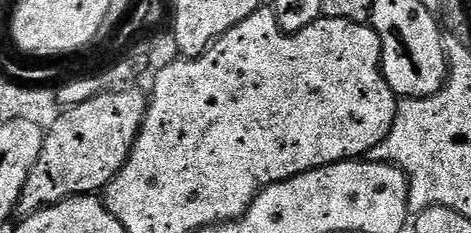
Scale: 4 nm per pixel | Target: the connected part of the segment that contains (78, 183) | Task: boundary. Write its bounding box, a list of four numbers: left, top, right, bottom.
[19,87,149,214]

